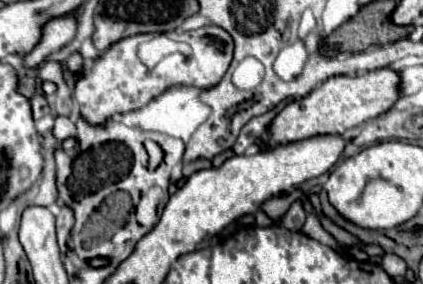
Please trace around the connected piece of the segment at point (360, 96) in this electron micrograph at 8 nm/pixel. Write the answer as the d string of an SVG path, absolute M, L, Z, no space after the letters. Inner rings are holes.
M380 67L374 71L368 71L358 77L338 75L330 77L326 83L316 87L310 97L298 99L288 103L272 121L268 129L268 141L266 147L278 145L278 143L292 143L300 139L308 139L314 135L336 135L346 133L348 129L362 125L368 119L374 119L388 111L398 99L400 99L400 75L398 71L390 67ZM370 109L370 115L368 115Z

